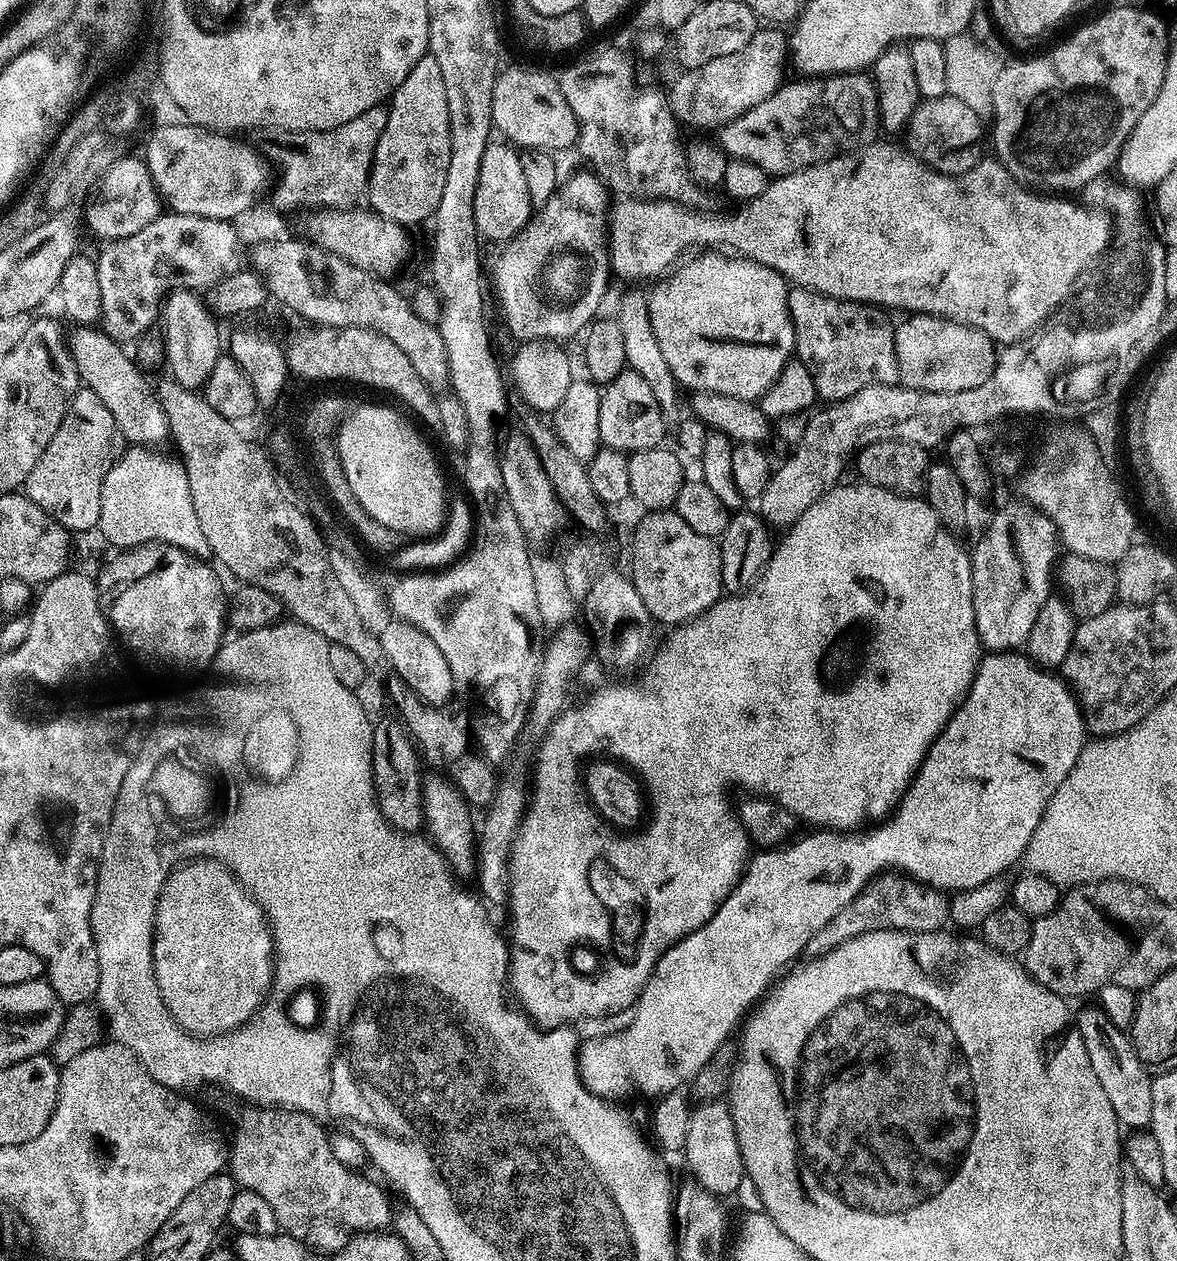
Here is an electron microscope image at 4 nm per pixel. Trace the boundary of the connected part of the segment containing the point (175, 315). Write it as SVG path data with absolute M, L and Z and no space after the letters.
M173 290L164 297L162 301L162 324L164 320L164 336L162 343L164 346L164 360L166 365L172 370L171 377L179 384L193 390L203 389L205 381L210 376L210 370L214 370L214 362L222 354L220 348L220 332L216 329L217 317L210 311L209 305L199 300L197 293L192 290Z

